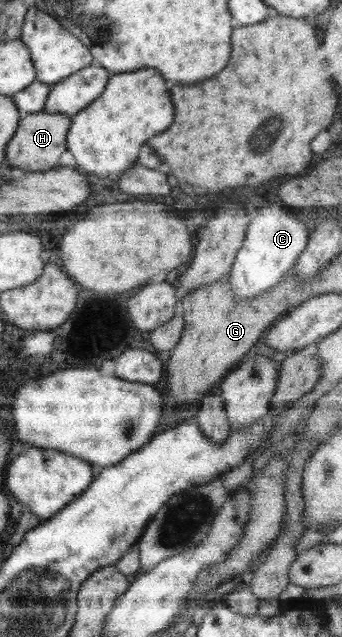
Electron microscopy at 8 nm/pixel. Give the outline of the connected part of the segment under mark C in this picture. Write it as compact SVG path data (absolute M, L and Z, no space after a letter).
M269 205L257 211L253 223L247 229L243 247L239 249L228 277L228 285L233 295L241 301L253 299L265 291L275 288L295 265L297 258L307 247L307 229L283 207Z

